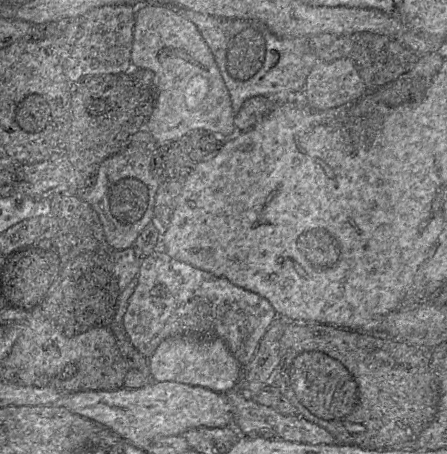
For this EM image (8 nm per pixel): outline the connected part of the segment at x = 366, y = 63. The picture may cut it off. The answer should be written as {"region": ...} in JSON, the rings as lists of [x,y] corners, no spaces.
{"region":[[[373,32],[354,36],[355,48],[351,53],[351,59],[370,90],[376,90],[396,81],[407,73],[419,58],[419,54],[390,36]]]}

